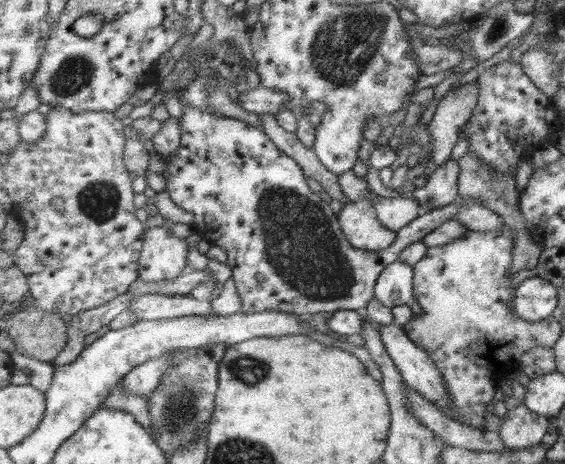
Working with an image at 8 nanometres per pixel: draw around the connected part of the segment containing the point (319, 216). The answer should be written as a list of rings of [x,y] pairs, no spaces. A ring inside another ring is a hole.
[[[183,105],[182,119],[181,119],[181,131],[182,131],[182,147],[174,151],[173,154],[164,156],[157,153],[165,160],[165,168],[163,169],[162,176],[165,178],[166,186],[165,190],[171,195],[172,201],[182,206],[182,209],[189,211],[196,215],[192,223],[192,227],[195,231],[199,232],[204,240],[207,240],[210,245],[217,245],[222,249],[225,249],[227,253],[227,265],[231,268],[233,276],[231,277],[236,283],[236,291],[240,301],[242,301],[241,311],[246,313],[258,313],[259,311],[268,311],[270,309],[279,309],[280,311],[288,311],[296,314],[322,314],[326,312],[334,313],[342,310],[354,310],[364,312],[369,303],[375,298],[375,286],[380,278],[381,273],[395,261],[398,261],[401,257],[402,251],[407,247],[410,247],[414,242],[421,241],[425,238],[434,228],[440,227],[443,223],[454,219],[455,215],[459,212],[462,204],[475,204],[483,205],[481,199],[477,197],[463,198],[461,203],[448,204],[425,213],[422,212],[412,223],[403,227],[398,232],[397,241],[393,243],[388,249],[382,251],[368,251],[361,250],[354,247],[350,240],[346,237],[345,232],[341,229],[341,222],[339,216],[334,213],[334,209],[330,207],[330,202],[322,200],[322,197],[318,193],[314,193],[308,186],[306,181],[307,174],[301,168],[301,164],[297,160],[292,159],[285,152],[282,152],[280,148],[274,144],[274,141],[266,136],[264,131],[260,131],[258,127],[250,125],[240,119],[229,118],[226,116],[220,116],[211,114],[197,107]]]

